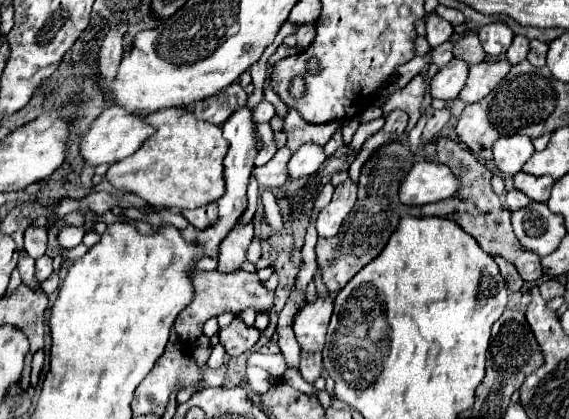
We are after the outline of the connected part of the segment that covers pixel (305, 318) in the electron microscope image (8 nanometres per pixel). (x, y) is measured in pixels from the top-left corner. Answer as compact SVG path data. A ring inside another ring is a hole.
M318 297L316 303L306 303L306 307L296 315L294 333L304 353L322 351L330 315L332 315L332 297L328 299Z

